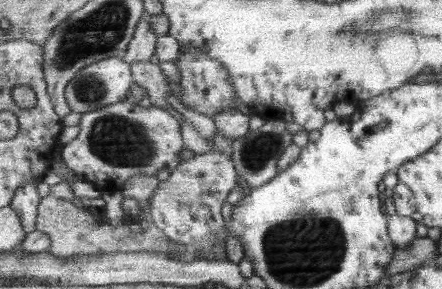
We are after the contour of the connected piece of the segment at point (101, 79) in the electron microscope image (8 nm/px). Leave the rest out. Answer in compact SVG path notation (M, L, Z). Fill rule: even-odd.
M111 57L99 60L83 68L69 82L66 99L73 112L81 115L99 110L105 105L112 105L130 99L131 86L135 83L132 66L122 57Z

